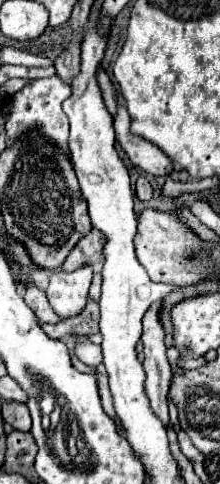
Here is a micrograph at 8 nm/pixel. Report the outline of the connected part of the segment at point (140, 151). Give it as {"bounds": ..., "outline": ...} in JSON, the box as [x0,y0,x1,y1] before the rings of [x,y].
{"bounds":[115,105,173,177],"outline":[[[121,105],[119,115],[115,117],[115,131],[119,145],[123,147],[123,151],[135,167],[139,167],[151,177],[163,177],[173,171],[173,161],[157,145],[129,133],[129,113]]]}

